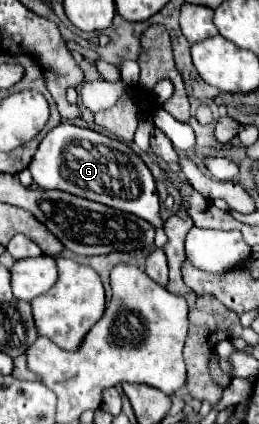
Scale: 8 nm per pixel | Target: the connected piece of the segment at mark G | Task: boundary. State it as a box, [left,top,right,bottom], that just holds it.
[28,122,162,228]

